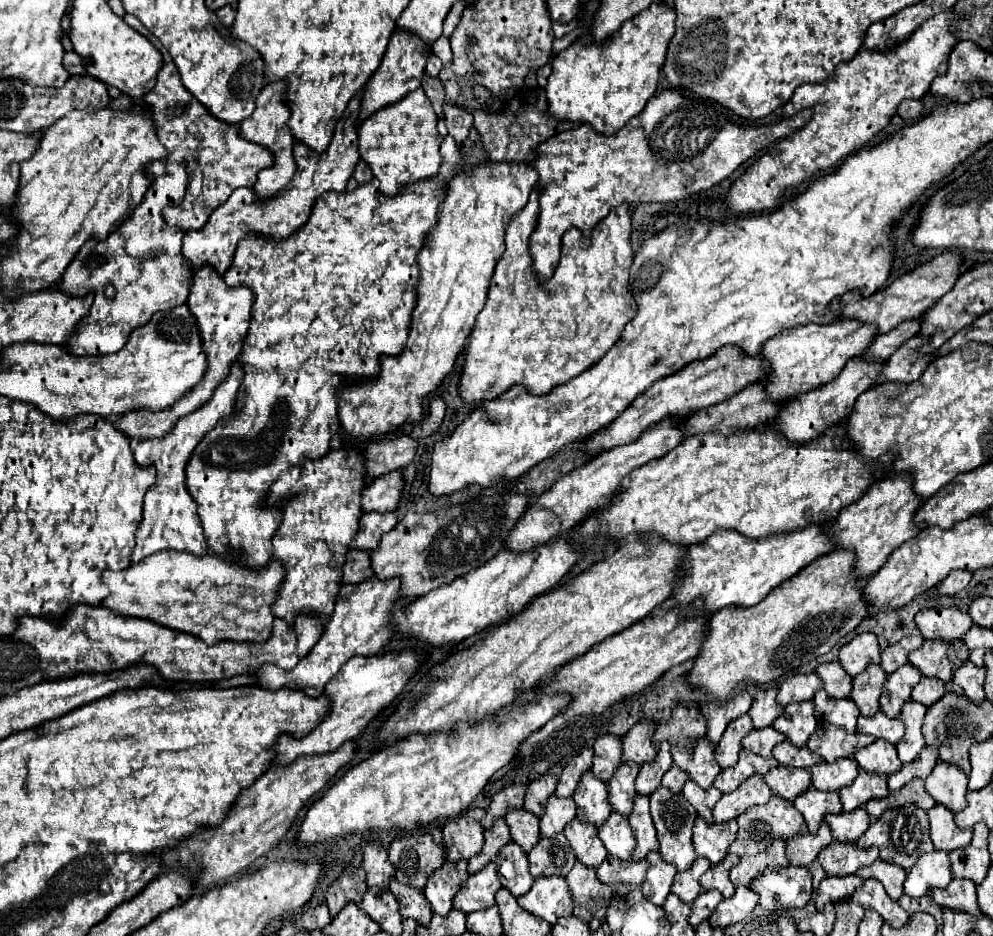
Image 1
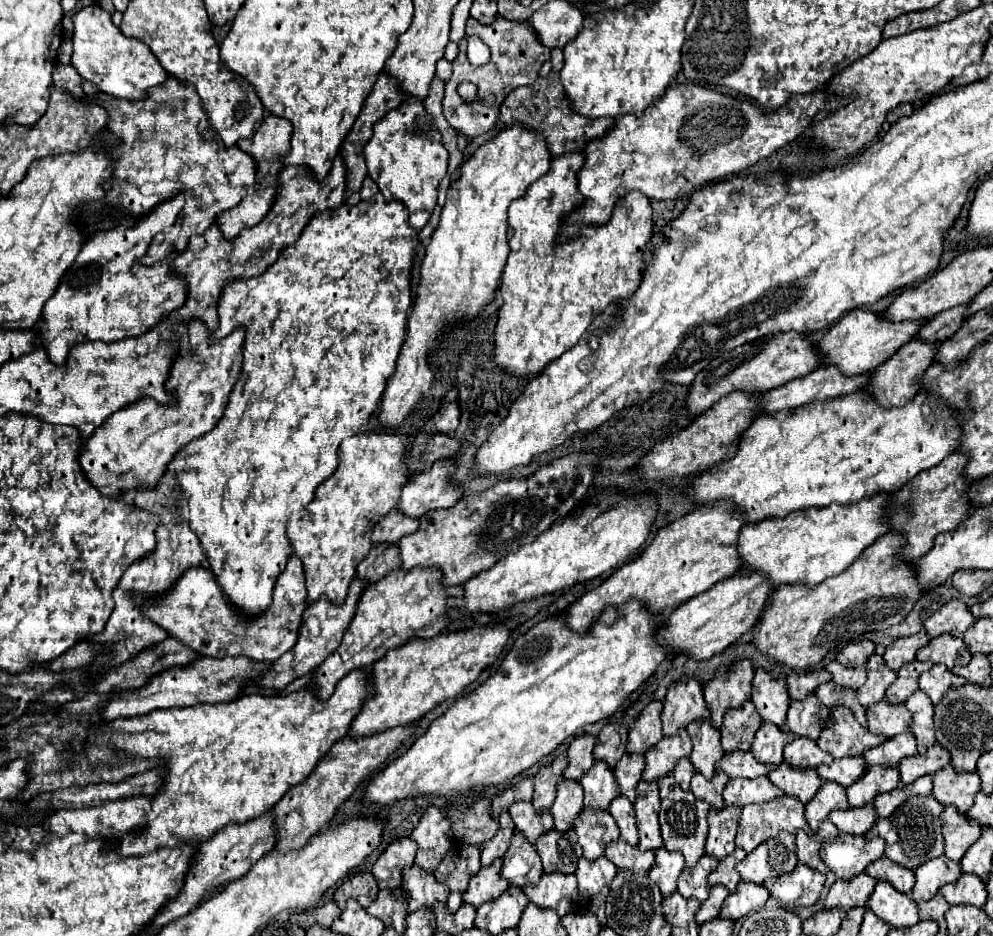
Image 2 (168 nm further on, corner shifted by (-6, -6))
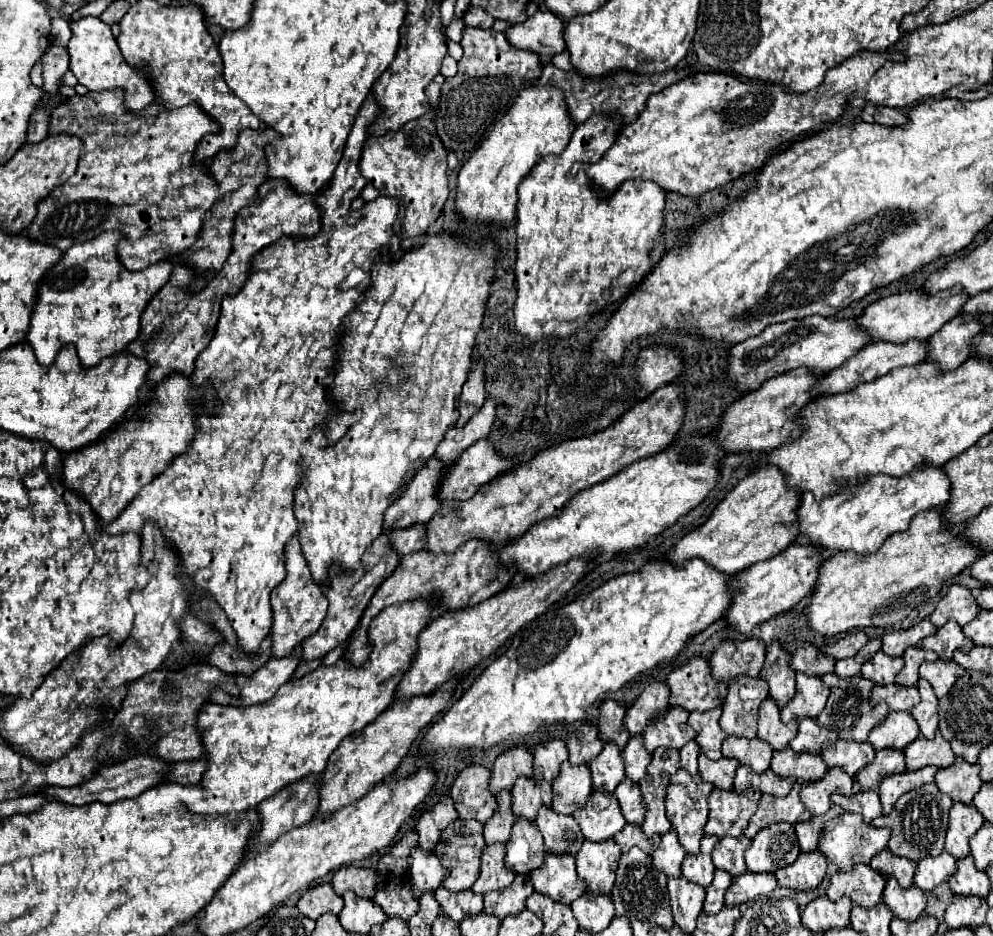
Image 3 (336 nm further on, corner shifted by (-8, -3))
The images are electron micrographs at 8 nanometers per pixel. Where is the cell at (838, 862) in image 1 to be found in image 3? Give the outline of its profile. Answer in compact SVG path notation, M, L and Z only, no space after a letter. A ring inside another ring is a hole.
M842 813L838 819L830 821L820 837L818 849L824 853L824 857L834 863L840 871L848 871L854 867L854 863L870 863L870 859L888 847L890 829L886 827L874 827L870 823L864 823L860 815L856 813Z

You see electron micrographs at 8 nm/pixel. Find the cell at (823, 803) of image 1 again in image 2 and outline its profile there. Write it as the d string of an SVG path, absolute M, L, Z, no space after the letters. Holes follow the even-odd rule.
M824 782L816 796L806 804L806 820L814 830L820 828L820 822L826 820L826 816L832 810L848 810L848 800L846 800L846 790L836 784L836 782Z

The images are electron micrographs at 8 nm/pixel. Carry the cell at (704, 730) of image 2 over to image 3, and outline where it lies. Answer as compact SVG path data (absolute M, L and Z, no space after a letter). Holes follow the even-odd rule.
M722 707L710 709L710 711L692 711L690 713L690 727L696 731L696 743L710 759L722 757L722 741L726 739L726 733L720 727L720 715Z

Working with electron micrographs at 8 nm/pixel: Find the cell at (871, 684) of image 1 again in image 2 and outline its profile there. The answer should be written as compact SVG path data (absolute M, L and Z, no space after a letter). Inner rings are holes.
M874 654L866 662L866 674L868 674L868 680L860 690L856 690L856 694L858 694L858 702L868 710L870 706L874 706L886 698L888 686L896 680L896 672L892 672L886 666L882 656Z

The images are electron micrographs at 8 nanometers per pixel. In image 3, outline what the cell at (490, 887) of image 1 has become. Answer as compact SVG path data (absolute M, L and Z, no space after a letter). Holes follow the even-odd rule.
M494 843L494 845L486 847L486 851L482 853L480 875L478 875L476 883L472 885L474 893L484 895L488 891L508 887L512 883L516 873L504 865L504 849L506 847L502 843Z

